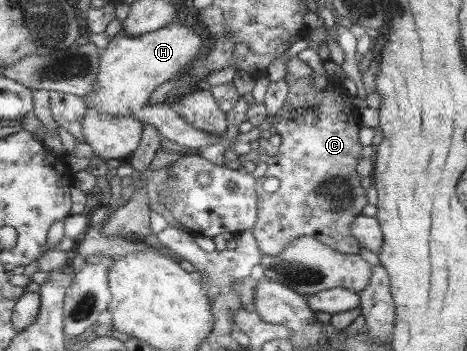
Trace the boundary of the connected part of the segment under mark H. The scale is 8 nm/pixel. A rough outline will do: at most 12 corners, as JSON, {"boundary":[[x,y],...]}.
{"boundary":[[176,17],[100,51],[86,108],[123,117],[203,39]]}

